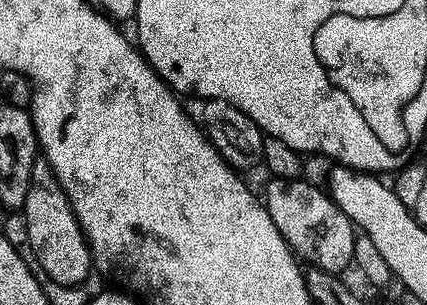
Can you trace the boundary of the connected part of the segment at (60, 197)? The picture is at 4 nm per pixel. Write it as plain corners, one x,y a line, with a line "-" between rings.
41,160
34,165
33,175
31,176
31,186
27,192
27,204
23,211
25,217
25,234
29,237
29,246
33,249
33,254
37,257
36,265
41,265
40,273
46,279
55,284
63,284
64,286
84,286
90,280
89,273
94,273
93,253
89,251
89,242
85,239
83,228
79,224
79,220
75,216
75,212
71,208
71,204
67,200
67,196
63,192
63,188
59,184
59,180
55,176
55,172
50,168
48,162

